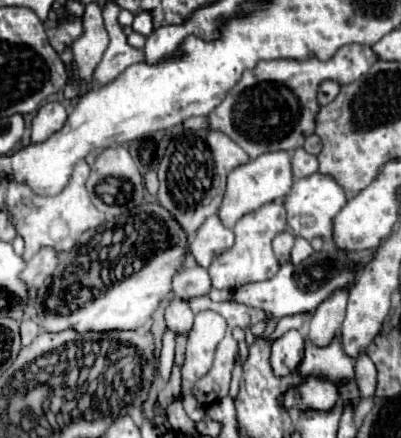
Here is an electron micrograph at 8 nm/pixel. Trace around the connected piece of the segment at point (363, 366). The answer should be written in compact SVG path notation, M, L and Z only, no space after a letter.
M360 354L354 362L354 370L356 370L356 380L358 380L358 388L360 388L360 394L366 396L366 398L372 398L374 396L374 390L376 390L376 368L374 364L370 362L368 354Z

